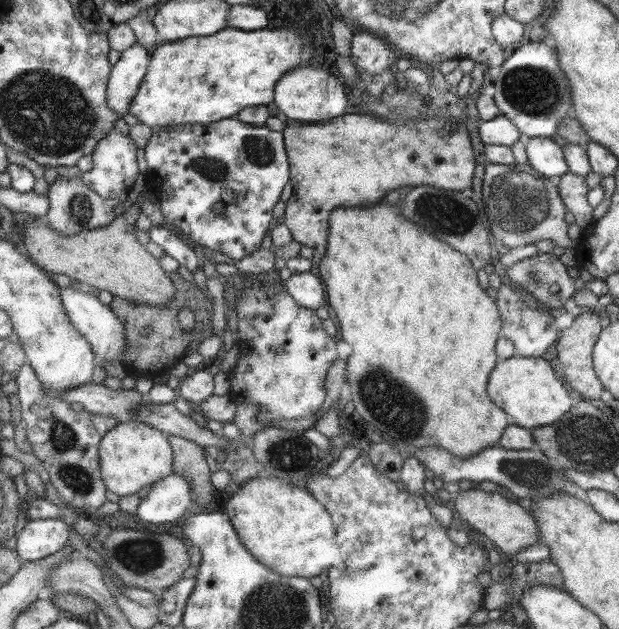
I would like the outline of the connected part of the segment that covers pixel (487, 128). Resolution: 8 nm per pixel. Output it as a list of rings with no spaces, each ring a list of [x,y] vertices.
[[[496,116],[478,125],[476,135],[483,145],[497,145],[510,147],[514,142],[523,139],[516,125],[504,116]]]

